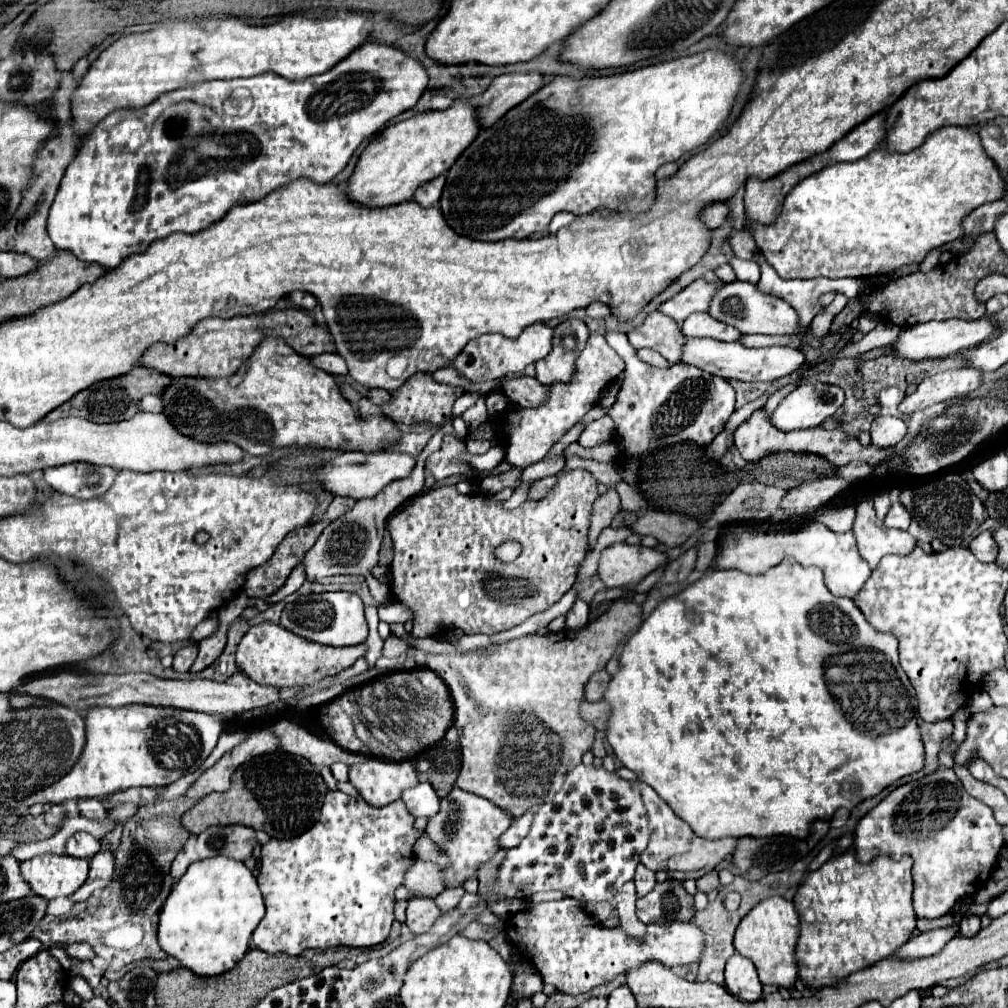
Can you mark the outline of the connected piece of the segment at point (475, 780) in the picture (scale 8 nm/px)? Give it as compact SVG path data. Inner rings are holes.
M624 597L624 599L614 601L614 605L602 617L598 617L596 621L592 621L586 627L576 629L576 631L574 629L564 629L564 631L546 633L546 635L524 635L524 637L518 637L518 639L512 639L512 641L506 641L506 643L500 643L500 645L488 645L484 649L468 651L468 653L462 653L462 655L456 655L456 653L452 653L452 655L428 653L426 655L428 669L432 669L436 675L440 675L446 681L446 685L450 687L452 699L454 699L454 725L456 725L456 729L460 733L460 745L462 745L462 769L460 769L460 775L456 779L456 787L460 787L462 791L468 791L468 793L474 793L474 795L480 795L480 797L492 801L496 807L500 807L502 811L510 813L514 819L518 819L528 809L532 809L532 807L536 807L540 803L550 801L550 797L562 787L566 773L570 769L574 769L574 765L582 763L582 755L586 751L590 751L592 743L594 743L596 729L580 717L580 705L584 703L584 687L586 687L588 679L592 677L592 673L602 671L606 667L606 663L614 655L614 651L622 643L622 639L630 631L634 631L634 627L640 627L640 623L642 623L642 607L632 603L630 597ZM514 723L516 723L516 749L502 749L504 739L508 737L508 731L512 731Z

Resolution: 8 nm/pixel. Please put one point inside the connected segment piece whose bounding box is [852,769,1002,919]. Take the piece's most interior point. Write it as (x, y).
(954, 840)

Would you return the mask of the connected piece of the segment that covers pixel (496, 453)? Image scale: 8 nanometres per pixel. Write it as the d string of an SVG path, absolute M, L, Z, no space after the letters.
M492 447L488 453L484 455L470 455L470 465L478 471L492 471L500 465L500 447Z

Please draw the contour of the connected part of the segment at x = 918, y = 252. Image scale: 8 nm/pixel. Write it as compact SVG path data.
M942 127L910 153L888 153L878 147L854 163L828 165L788 193L776 225L752 225L748 231L782 279L864 279L920 263L930 249L960 239L964 217L984 203L1002 199L1004 193L1006 183L986 155L980 135L966 127Z

